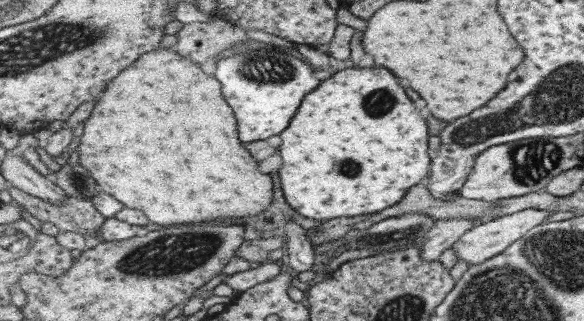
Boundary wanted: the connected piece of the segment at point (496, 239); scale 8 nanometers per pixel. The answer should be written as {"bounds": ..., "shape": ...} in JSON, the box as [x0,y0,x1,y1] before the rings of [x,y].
{"bounds":[452,208,554,267],"shape":[[[534,208],[492,219],[484,225],[479,225],[472,229],[472,231],[469,231],[452,248],[456,248],[460,259],[469,262],[470,267],[484,263],[504,253],[509,247],[512,247],[517,241],[520,241],[520,239],[528,235],[532,229],[544,224],[544,221],[550,215],[554,215],[554,212]]]}

